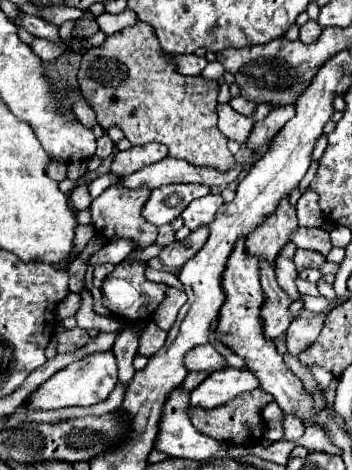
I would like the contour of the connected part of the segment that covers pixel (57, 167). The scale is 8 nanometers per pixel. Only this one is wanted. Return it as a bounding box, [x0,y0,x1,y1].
[47,159,67,181]

